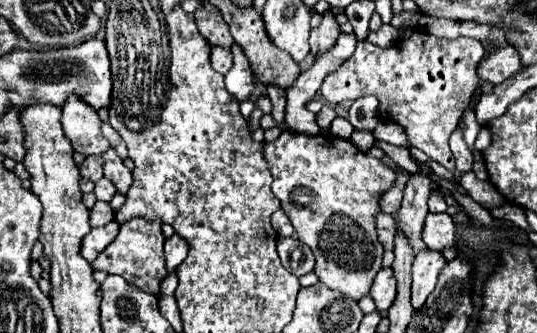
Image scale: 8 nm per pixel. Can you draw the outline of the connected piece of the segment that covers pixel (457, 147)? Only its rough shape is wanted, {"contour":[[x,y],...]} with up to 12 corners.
{"contour":[[459,124],[449,140],[457,162],[457,176],[471,170],[473,154],[463,140],[465,124]]}

